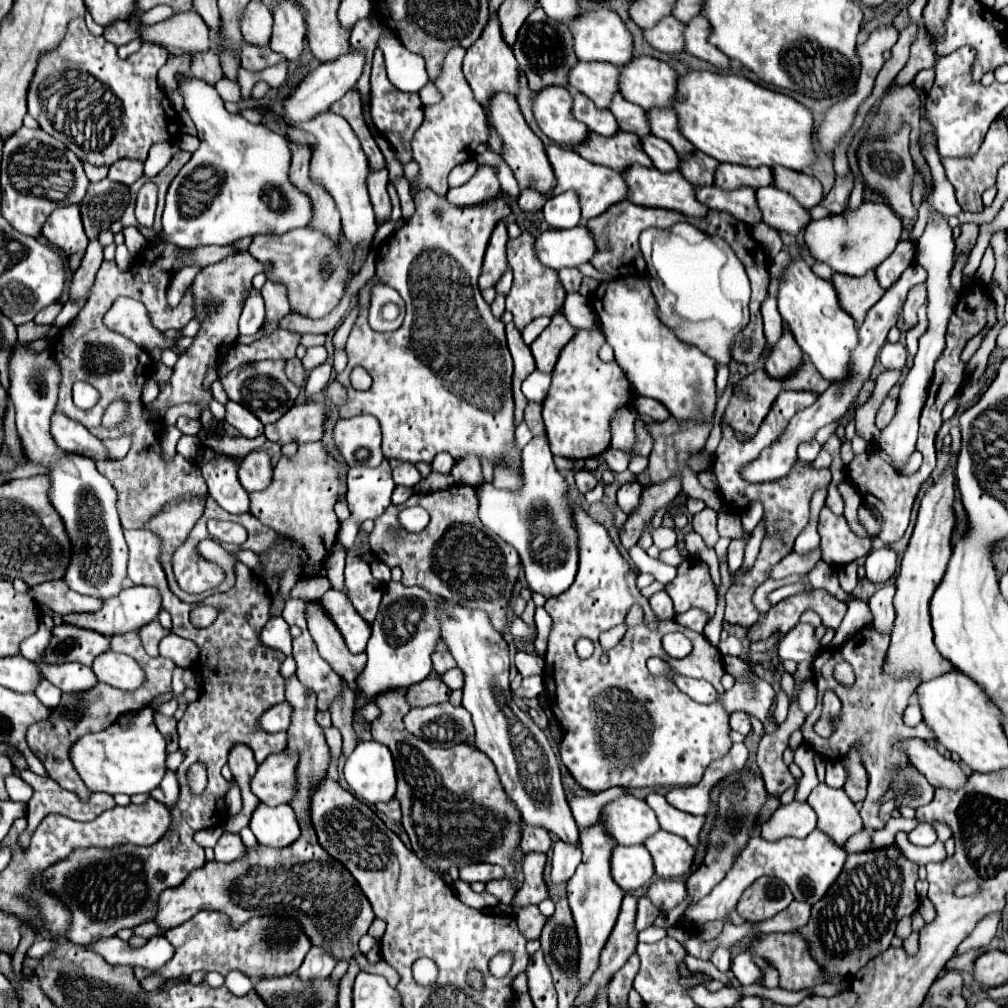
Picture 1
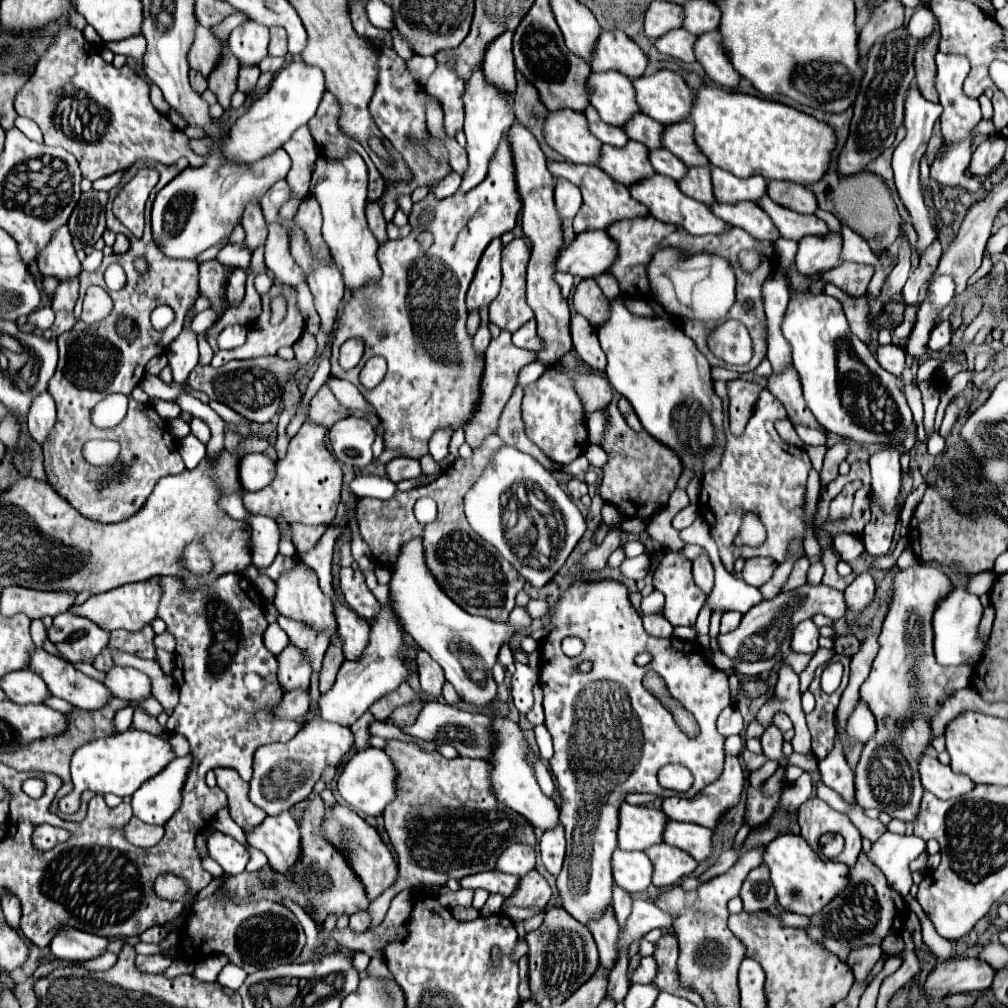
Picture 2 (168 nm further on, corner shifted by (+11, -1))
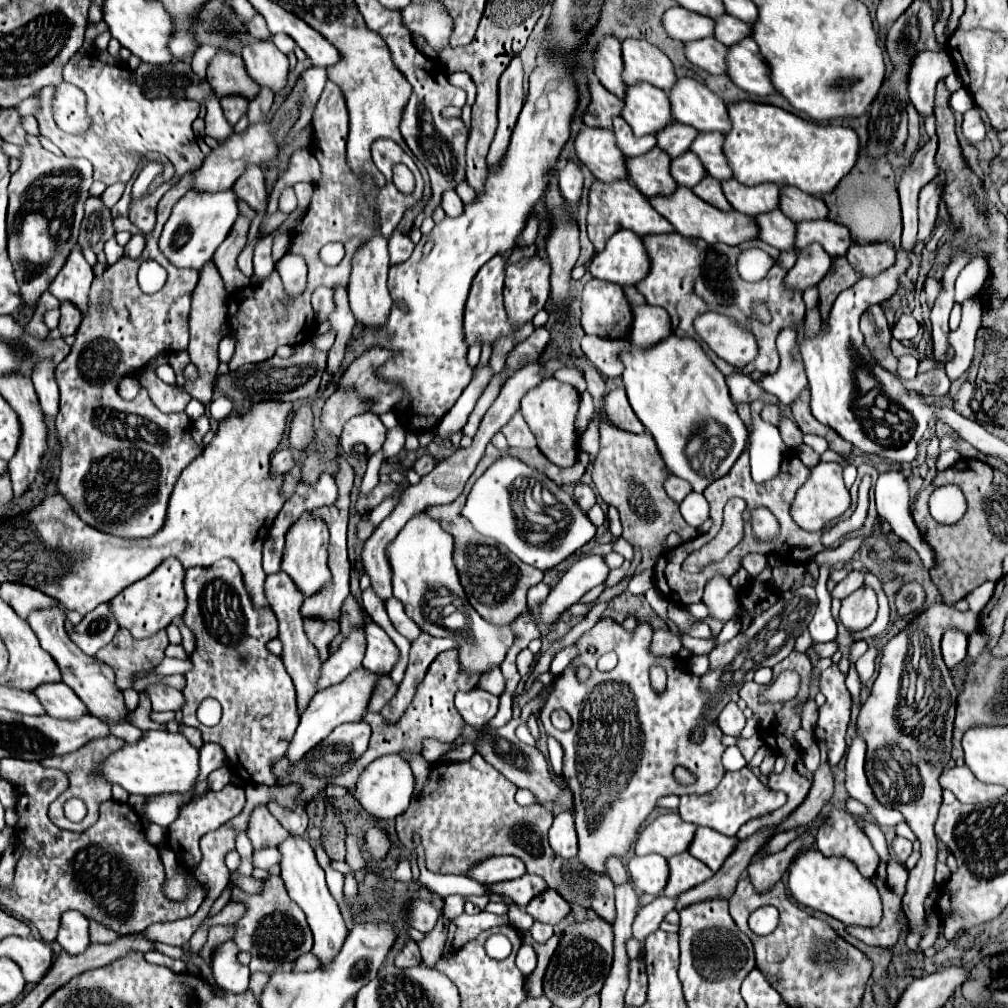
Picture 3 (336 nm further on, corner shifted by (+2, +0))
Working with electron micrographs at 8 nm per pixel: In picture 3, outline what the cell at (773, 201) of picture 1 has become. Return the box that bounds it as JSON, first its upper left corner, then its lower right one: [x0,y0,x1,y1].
[796,219,852,257]

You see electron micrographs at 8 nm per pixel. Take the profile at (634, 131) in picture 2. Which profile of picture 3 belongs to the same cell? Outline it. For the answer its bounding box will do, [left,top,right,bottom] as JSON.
[656,123,698,157]

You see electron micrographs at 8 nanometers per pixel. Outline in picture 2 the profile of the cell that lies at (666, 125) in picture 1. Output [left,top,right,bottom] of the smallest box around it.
[661,120,709,166]

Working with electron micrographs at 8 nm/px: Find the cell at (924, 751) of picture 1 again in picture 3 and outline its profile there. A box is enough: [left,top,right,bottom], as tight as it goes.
[940,767,1006,803]

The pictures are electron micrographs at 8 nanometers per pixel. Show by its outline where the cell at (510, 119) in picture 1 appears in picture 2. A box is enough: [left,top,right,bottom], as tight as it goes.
[505,120,573,364]

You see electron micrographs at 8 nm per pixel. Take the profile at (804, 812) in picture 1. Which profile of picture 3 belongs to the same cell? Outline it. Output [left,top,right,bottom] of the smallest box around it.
[632,895,676,941]

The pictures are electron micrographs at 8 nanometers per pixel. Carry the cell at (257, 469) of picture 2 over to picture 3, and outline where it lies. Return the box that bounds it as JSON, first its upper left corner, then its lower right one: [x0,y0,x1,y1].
[272,449,296,475]

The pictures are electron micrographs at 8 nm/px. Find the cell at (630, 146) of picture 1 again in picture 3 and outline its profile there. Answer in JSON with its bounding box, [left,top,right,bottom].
[628,147,676,197]

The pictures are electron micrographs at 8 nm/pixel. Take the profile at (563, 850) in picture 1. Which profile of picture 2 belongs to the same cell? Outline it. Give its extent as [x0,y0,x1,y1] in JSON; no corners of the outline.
[539,824,565,876]

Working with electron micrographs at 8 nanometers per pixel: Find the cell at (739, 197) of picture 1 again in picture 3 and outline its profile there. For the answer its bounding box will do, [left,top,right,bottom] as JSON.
[756,213,796,251]

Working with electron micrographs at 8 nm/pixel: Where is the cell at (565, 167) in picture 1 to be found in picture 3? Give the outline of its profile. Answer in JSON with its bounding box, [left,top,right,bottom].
[588,181,674,251]

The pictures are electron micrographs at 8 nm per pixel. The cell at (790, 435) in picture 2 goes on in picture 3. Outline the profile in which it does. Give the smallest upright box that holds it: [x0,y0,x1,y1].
[760,405,782,425]

